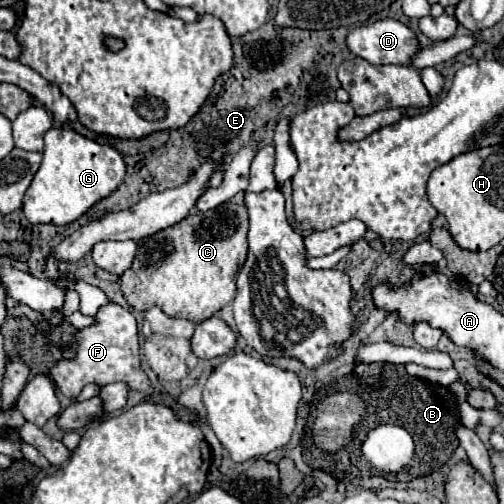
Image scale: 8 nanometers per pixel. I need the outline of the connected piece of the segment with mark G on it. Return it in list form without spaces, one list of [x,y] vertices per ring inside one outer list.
[[[52,127],[44,137],[44,159],[34,175],[22,211],[30,223],[68,225],[84,215],[94,203],[114,193],[124,181],[126,165],[110,145],[100,145],[70,127]]]

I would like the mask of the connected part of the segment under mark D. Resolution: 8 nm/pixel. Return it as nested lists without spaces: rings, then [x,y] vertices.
[[[380,19],[376,23],[350,31],[348,49],[372,65],[404,65],[410,67],[410,55],[420,43],[410,27],[396,19]]]

